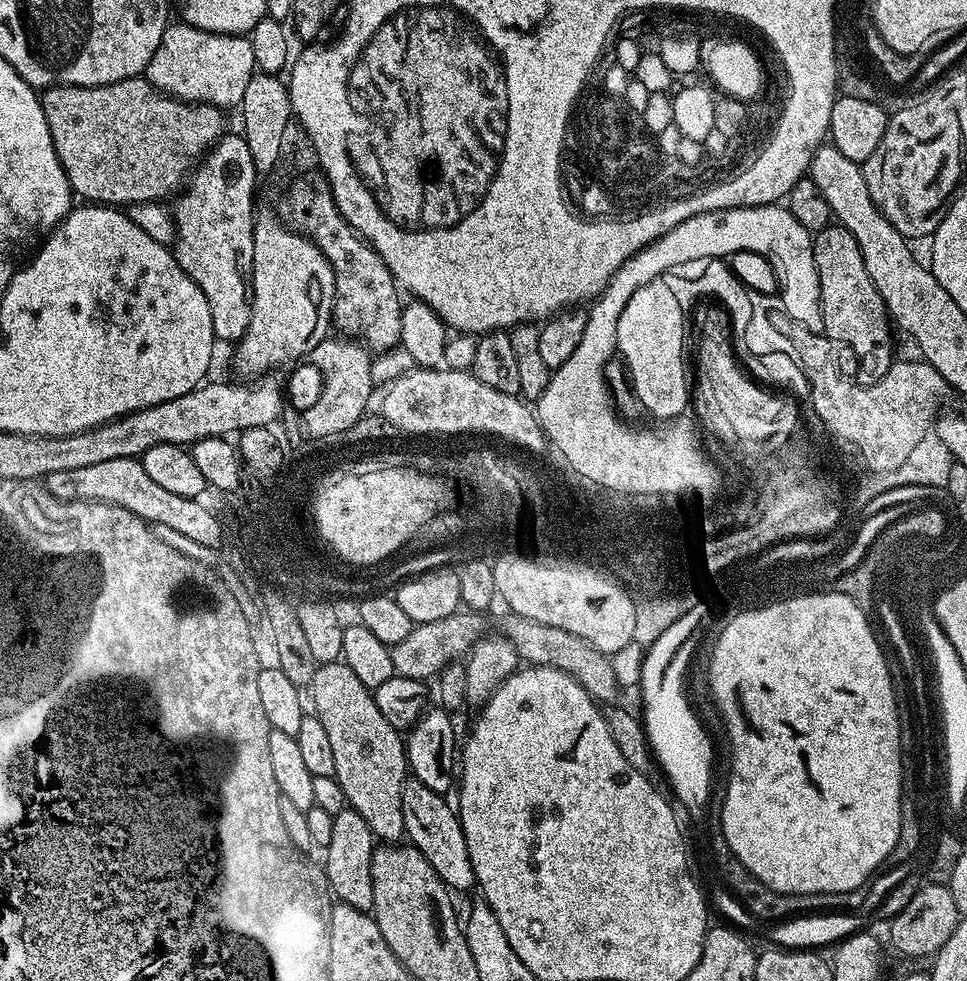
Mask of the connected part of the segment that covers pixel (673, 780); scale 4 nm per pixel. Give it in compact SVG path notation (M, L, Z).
M654 652L644 653L642 662L642 678L638 682L638 693L644 699L642 719L644 729L652 752L667 787L672 787L671 795L684 803L684 808L692 816L703 817L708 810L708 801L712 797L714 781L712 781L712 740L708 737L709 729L702 725L700 717L690 703L683 704L674 693L668 689L668 667L674 664L673 653Z

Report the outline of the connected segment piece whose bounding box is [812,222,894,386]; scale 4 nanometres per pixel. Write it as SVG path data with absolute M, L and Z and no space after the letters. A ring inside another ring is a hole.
M833 222L812 238L814 266L820 283L823 335L837 345L845 344L856 355L855 383L874 386L890 370L892 356L892 332L888 308L882 302L870 274L866 274L866 262L862 262L862 250L854 242L854 234Z

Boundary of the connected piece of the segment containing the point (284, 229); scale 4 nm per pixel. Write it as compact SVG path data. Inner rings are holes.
M261 207L255 213L254 230L254 266L252 267L252 314L246 334L235 345L236 372L240 378L255 378L276 370L279 364L288 364L291 360L302 361L324 339L330 336L333 327L332 307L336 297L336 279L330 262L318 250L313 240L300 232L288 228L275 211Z

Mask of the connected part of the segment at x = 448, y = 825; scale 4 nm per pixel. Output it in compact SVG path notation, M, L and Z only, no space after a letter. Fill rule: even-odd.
M415 778L406 780L402 792L403 826L409 843L430 862L444 884L459 893L477 885L476 875L457 811L445 800L441 793L430 790Z

